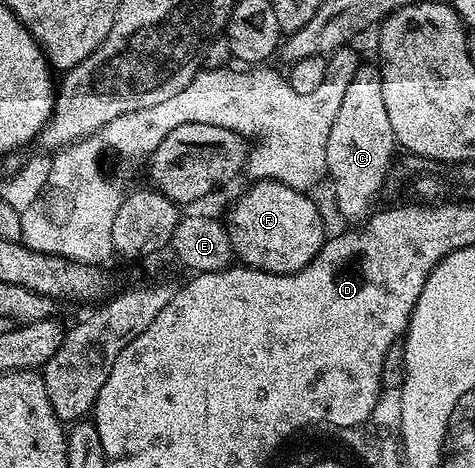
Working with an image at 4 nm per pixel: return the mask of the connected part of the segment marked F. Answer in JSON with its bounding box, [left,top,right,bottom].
[225,181,325,273]

